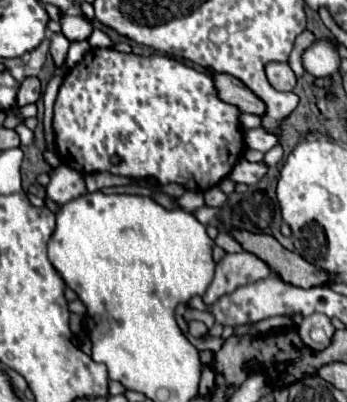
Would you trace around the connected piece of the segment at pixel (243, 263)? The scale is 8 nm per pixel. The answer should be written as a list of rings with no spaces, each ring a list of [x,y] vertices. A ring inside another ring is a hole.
[[[236,253],[236,255],[224,255],[216,263],[216,275],[208,287],[208,291],[202,295],[206,305],[216,303],[222,295],[234,293],[238,287],[260,281],[262,277],[268,277],[270,269],[264,261],[260,261],[252,253]]]

